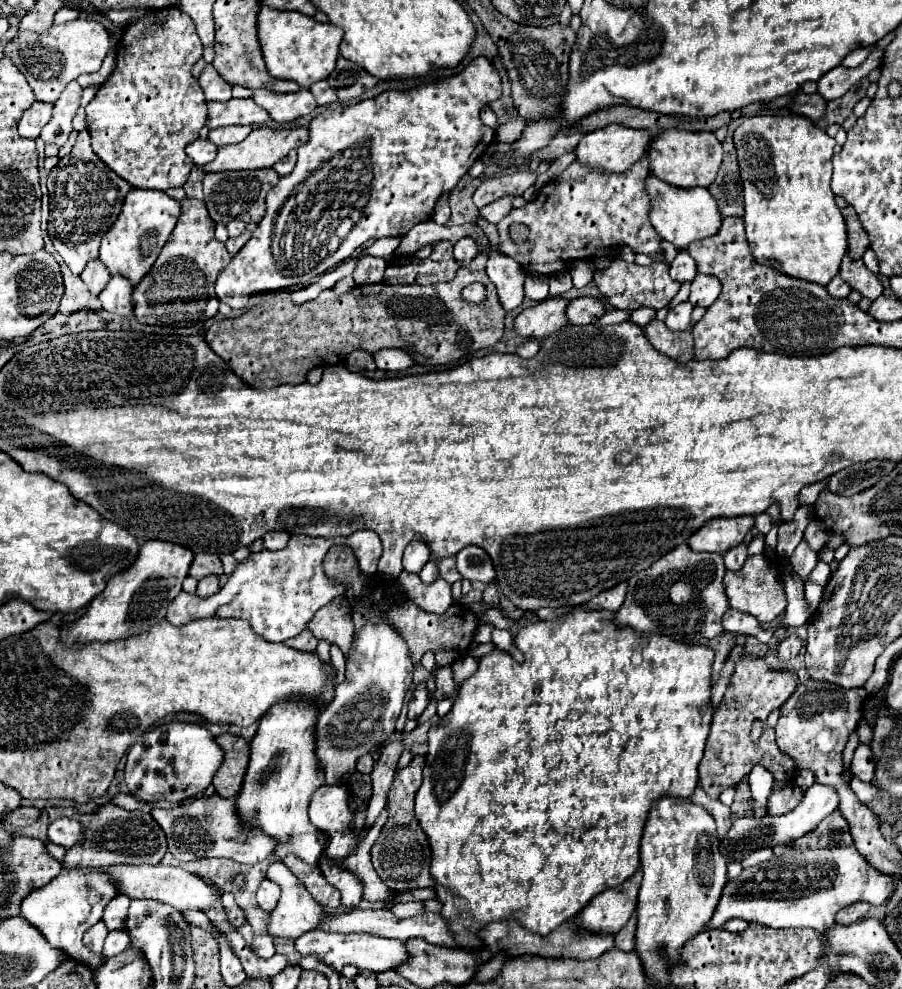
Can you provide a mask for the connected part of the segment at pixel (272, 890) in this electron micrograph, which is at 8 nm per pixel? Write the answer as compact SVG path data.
M263 878L263 882L261 882L261 886L256 893L257 905L263 910L273 910L279 894L281 894L279 884L269 880L269 878Z

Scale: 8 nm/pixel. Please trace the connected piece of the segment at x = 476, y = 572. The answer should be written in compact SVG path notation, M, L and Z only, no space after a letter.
M467 546L455 558L457 558L457 570L463 578L467 578L471 582L473 580L485 582L485 584L491 584L495 580L495 570L493 570L491 558L483 548Z

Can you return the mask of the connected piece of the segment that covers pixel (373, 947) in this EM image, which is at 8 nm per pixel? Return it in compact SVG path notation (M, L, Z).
M321 930L301 934L295 940L295 952L299 952L301 956L315 956L337 972L341 972L343 966L347 964L353 964L369 972L383 972L383 970L393 970L397 964L407 960L407 950L401 940L389 940L389 938L371 936L371 934L333 934L333 932L321 932Z

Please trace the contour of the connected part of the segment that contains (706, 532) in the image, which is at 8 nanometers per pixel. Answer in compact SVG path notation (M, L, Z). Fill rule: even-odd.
M739 516L733 520L709 520L709 524L703 524L699 532L693 532L687 544L689 548L693 548L693 552L723 554L743 542L753 522L755 516Z

